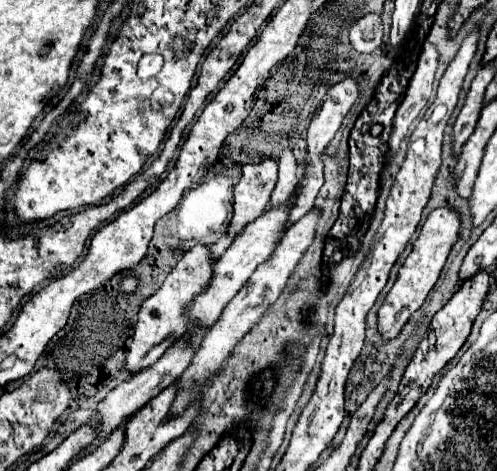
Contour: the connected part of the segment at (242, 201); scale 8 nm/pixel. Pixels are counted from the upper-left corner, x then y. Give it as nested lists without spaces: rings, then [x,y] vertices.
[[[275,160],[243,166],[243,176],[235,186],[233,220],[227,230],[229,238],[241,234],[251,220],[257,220],[265,212],[271,200],[271,192],[275,190],[275,184],[277,184]]]

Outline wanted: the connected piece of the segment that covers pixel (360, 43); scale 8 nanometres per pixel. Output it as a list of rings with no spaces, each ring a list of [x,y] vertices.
[[[367,14],[367,16],[359,18],[351,26],[351,32],[349,32],[351,46],[363,54],[369,54],[375,48],[379,48],[381,38],[383,38],[383,26],[381,26],[381,18],[377,14]]]

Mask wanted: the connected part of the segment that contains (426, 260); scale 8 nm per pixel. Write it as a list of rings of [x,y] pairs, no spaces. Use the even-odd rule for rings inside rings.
[[[451,206],[437,208],[427,216],[419,238],[413,242],[411,254],[407,256],[405,264],[401,266],[391,292],[387,294],[383,306],[379,308],[379,332],[383,334],[385,340],[395,338],[401,332],[403,324],[409,320],[409,316],[417,308],[421,308],[421,304],[425,302],[427,294],[431,292],[431,288],[435,286],[435,282],[441,274],[441,268],[447,262],[447,256],[449,256],[453,244],[459,240],[459,228],[461,228],[461,214]]]

